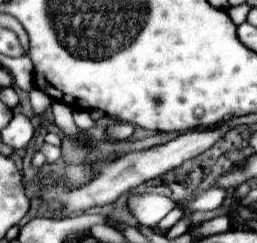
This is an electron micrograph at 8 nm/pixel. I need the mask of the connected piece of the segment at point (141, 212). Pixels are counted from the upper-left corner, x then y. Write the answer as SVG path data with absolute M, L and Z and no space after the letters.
M145 192L145 194L131 194L127 206L139 224L155 226L161 218L165 218L175 208L175 202L171 198Z

